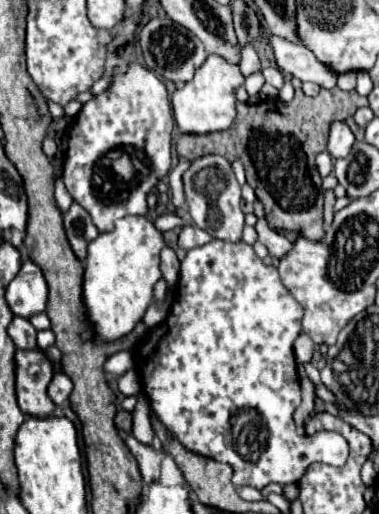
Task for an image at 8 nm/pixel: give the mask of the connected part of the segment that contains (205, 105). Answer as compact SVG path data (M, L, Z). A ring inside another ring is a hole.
M207 56L203 66L195 72L193 80L179 86L171 96L171 108L181 134L209 134L229 130L237 116L235 92L243 80L245 78L237 66L229 66L219 56Z

